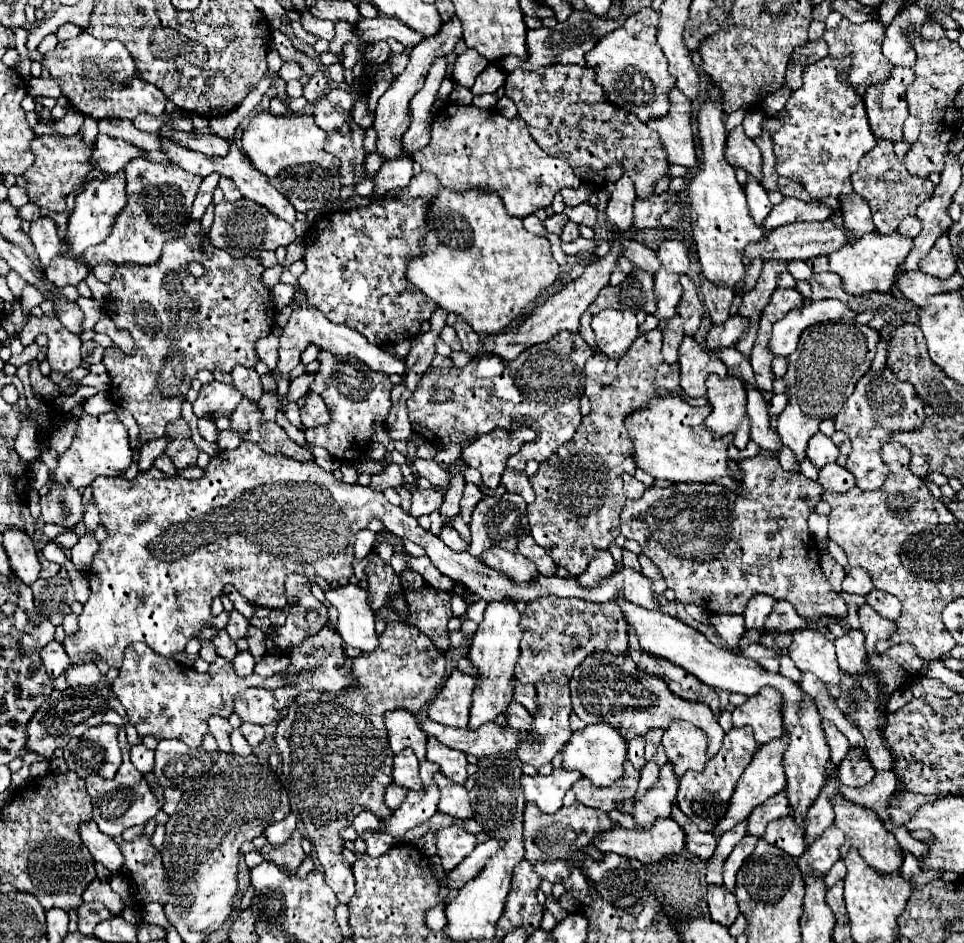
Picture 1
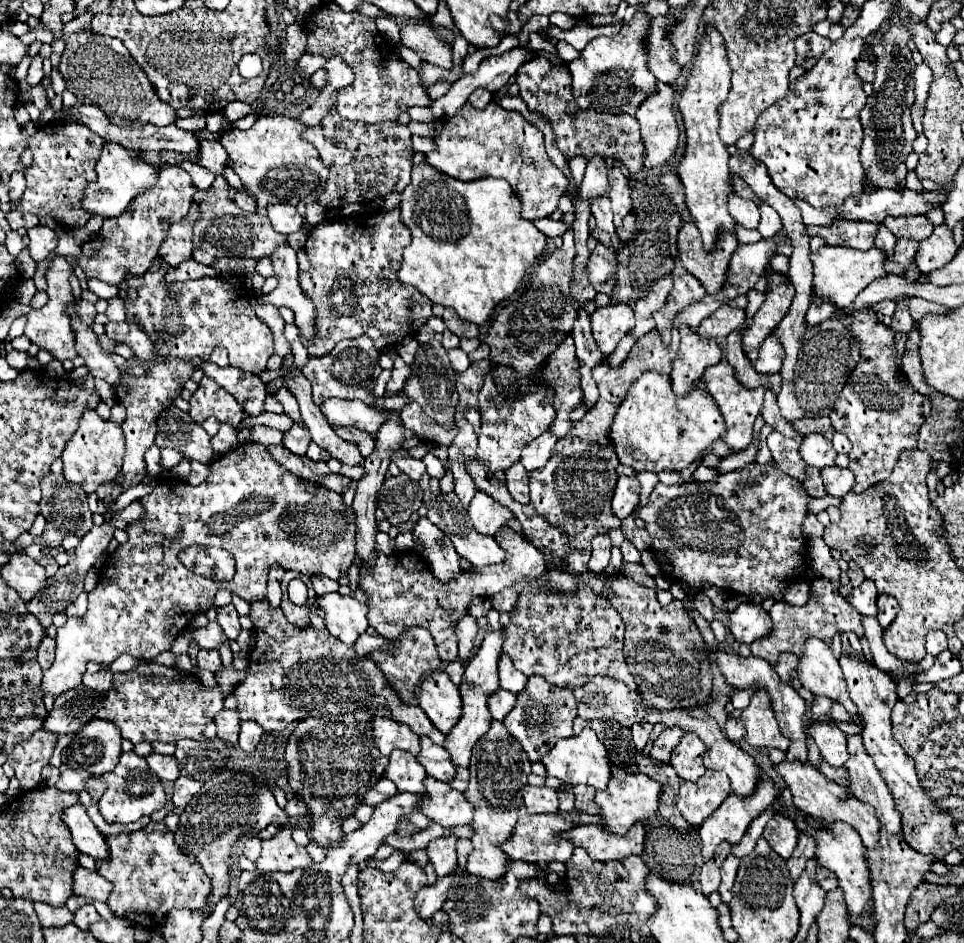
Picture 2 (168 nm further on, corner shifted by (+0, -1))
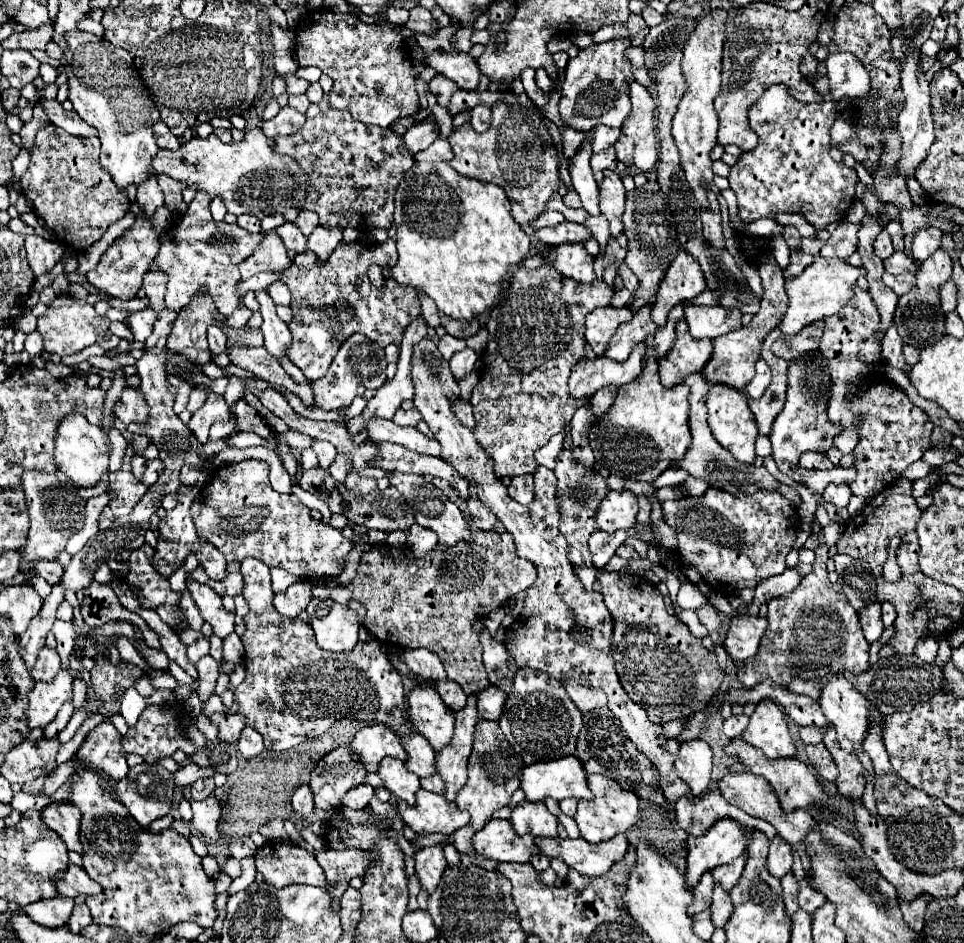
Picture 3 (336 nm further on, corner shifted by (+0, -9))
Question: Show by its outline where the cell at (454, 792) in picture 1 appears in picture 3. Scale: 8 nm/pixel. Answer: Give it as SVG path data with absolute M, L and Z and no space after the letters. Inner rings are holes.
M420 789L416 793L416 805L410 807L406 801L398 801L396 809L404 823L416 833L442 833L452 835L464 827L470 813L460 811L454 803L446 803L442 795Z

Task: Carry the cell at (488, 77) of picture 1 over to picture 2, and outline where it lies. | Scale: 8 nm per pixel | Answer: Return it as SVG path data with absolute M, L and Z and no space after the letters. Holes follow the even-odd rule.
M476 89L468 99L476 109L484 109L492 101L492 93L488 89Z

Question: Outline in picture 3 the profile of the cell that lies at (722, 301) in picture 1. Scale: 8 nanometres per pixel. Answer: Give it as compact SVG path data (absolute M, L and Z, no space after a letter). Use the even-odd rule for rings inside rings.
M710 201L708 209L702 209L702 225L704 225L704 237L712 247L724 247L724 235L722 235L722 223L720 223L720 209L718 201Z

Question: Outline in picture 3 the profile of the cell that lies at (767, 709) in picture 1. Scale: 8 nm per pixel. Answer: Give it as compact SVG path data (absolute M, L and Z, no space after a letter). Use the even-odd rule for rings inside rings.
M764 699L756 705L756 711L750 715L750 723L742 737L746 743L762 749L770 759L796 755L796 745L788 733L784 713L770 699Z

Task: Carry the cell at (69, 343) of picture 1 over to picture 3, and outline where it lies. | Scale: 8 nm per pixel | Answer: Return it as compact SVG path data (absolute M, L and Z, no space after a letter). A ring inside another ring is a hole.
M68 293L64 295L58 295L44 317L38 319L38 333L44 337L44 351L50 351L50 353L56 353L60 357L66 357L66 355L72 355L72 353L78 353L82 351L84 347L96 343L98 335L102 335L104 331L108 331L110 327L110 319L108 317L102 317L94 311L94 305L90 305L88 301L82 301L82 299L76 299Z

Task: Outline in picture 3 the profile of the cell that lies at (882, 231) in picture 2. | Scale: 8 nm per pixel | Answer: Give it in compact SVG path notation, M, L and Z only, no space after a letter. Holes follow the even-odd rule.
M894 253L890 259L884 261L884 269L892 275L900 273L918 273L918 265L906 253Z

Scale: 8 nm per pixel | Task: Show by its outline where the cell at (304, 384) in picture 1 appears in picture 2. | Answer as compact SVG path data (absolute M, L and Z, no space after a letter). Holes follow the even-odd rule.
M162 449L162 465L164 465L166 469L176 467L182 459L184 459L182 453L178 453L176 449Z

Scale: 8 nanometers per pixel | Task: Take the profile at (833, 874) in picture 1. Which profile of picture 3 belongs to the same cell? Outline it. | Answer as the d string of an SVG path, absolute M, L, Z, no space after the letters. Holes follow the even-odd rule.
M806 879L800 881L798 901L800 901L800 907L802 907L806 913L814 913L822 903L826 903L826 899L822 899L822 897L818 895L818 891L814 891L810 885L806 885Z

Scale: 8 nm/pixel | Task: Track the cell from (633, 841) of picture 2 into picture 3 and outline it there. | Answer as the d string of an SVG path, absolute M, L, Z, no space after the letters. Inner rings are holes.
M620 833L610 841L588 843L586 839L548 839L534 837L540 853L548 859L562 859L568 867L576 869L584 877L600 877L604 875L612 863L620 861L626 855L628 839Z

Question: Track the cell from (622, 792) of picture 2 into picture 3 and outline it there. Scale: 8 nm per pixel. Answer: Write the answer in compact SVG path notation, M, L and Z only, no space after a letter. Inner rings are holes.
M588 775L586 781L590 785L590 791L594 793L594 799L578 801L578 811L574 815L574 821L578 825L580 835L590 843L600 843L612 839L618 833L626 833L638 821L638 797L630 791L624 791L614 779L604 775Z

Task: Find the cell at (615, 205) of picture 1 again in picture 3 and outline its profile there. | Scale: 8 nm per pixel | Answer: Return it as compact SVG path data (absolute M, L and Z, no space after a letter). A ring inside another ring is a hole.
M606 171L604 181L598 189L600 189L600 211L610 223L610 233L618 237L622 233L622 213L624 213L624 195L626 195L620 175L614 171Z

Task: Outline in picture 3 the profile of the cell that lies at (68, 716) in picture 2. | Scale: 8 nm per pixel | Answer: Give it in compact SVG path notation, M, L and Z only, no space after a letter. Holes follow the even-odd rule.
M74 677L74 685L72 685L72 689L74 689L72 703L74 703L74 709L78 709L78 707L82 707L84 699L86 699L86 683L84 683L80 677Z

